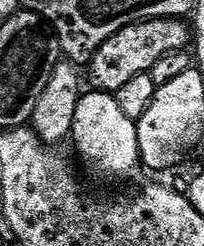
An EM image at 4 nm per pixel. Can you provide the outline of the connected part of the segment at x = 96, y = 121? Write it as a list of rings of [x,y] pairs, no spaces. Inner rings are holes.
[[[96,88],[82,93],[75,109],[71,142],[77,145],[77,154],[93,170],[110,174],[113,178],[129,178],[141,166],[137,124],[119,108],[119,100],[112,93]]]

